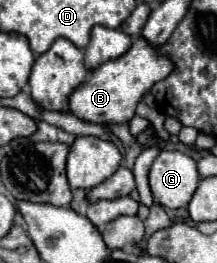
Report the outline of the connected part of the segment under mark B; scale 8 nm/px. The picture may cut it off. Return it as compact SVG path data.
M146 38L134 40L132 48L102 66L90 72L88 80L70 96L70 112L84 122L94 124L122 124L134 118L136 106L142 96L160 80L164 80L172 72L172 60L160 52L160 46L150 44Z

